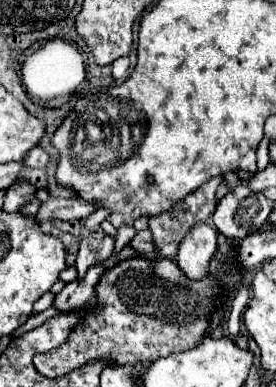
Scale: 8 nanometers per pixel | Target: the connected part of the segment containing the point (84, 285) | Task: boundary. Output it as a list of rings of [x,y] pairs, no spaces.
[[[125,246],[119,254],[113,254],[109,256],[107,260],[103,260],[101,264],[95,264],[91,266],[91,270],[85,274],[85,278],[79,278],[79,280],[73,280],[69,282],[55,298],[55,306],[61,310],[61,312],[67,312],[67,310],[77,310],[77,308],[83,308],[87,302],[91,302],[95,298],[95,288],[99,284],[99,280],[103,278],[103,274],[107,270],[111,270],[115,264],[123,262],[123,260],[129,260],[129,258],[135,258],[139,256],[137,250],[133,250],[131,246]]]

